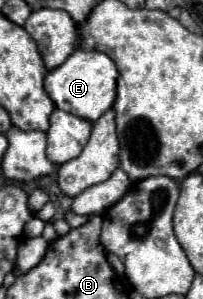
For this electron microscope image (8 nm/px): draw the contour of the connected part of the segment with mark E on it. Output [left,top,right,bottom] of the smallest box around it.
[45,48,117,122]

